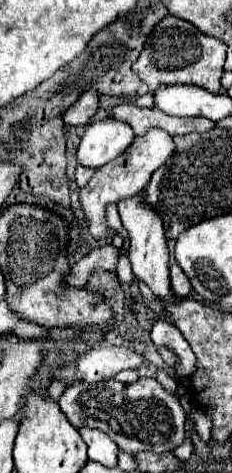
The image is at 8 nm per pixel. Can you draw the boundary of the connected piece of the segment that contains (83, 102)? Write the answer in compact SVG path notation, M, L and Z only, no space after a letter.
M95 88L87 90L63 116L65 124L69 126L79 126L79 124L87 124L89 118L97 112L99 108L99 92Z

